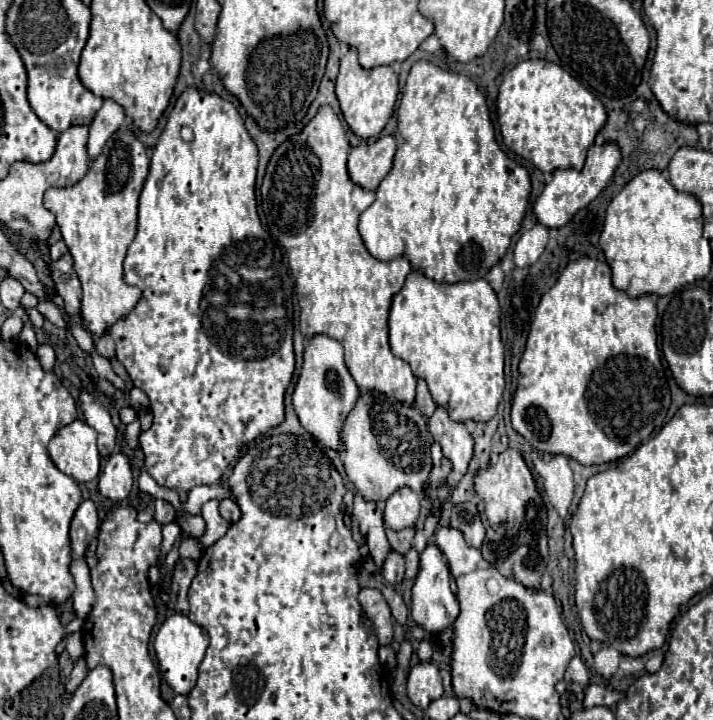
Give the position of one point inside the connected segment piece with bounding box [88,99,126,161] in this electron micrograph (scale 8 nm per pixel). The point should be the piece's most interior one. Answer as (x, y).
(108, 120)

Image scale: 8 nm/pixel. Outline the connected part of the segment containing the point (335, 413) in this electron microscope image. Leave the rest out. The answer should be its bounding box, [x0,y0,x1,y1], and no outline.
[292,335,360,451]

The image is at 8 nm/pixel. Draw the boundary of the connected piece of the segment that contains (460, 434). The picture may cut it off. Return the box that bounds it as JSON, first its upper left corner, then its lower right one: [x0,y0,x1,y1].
[428,407,474,475]

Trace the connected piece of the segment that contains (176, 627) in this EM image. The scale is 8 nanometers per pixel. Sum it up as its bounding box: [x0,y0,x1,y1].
[154,613,208,695]

